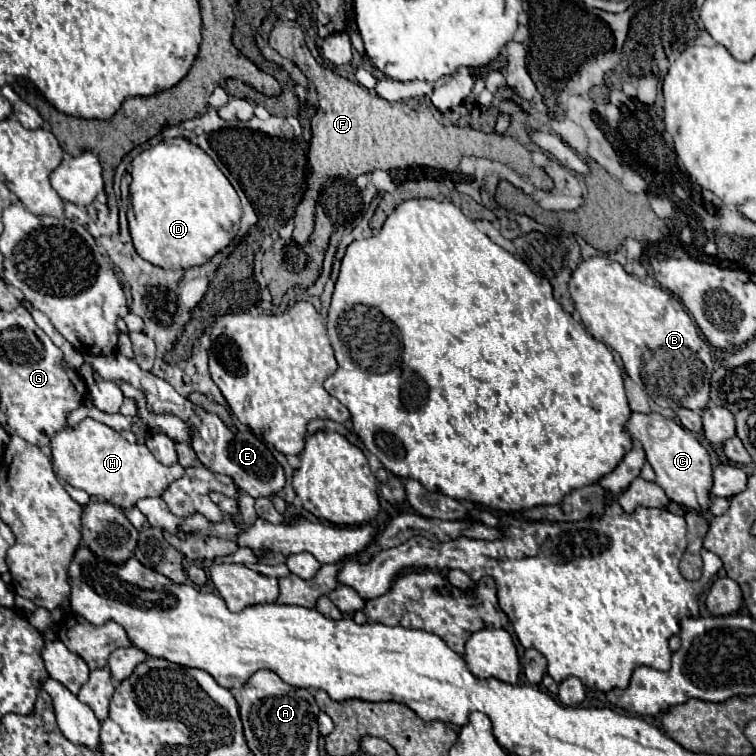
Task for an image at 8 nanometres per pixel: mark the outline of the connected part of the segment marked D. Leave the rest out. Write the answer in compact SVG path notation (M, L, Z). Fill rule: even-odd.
M178 137L163 140L162 143L136 155L132 161L130 197L134 221L128 221L128 227L134 247L142 259L162 269L190 269L196 265L204 265L218 251L222 251L238 233L242 207L236 189L216 167L216 163L188 139Z

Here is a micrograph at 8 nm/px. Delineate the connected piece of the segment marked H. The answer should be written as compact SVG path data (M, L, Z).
M90 417L54 435L50 447L52 463L60 479L122 509L132 509L136 501L144 497L160 497L162 491L182 475L178 463L162 465L144 443L128 443L118 431Z

